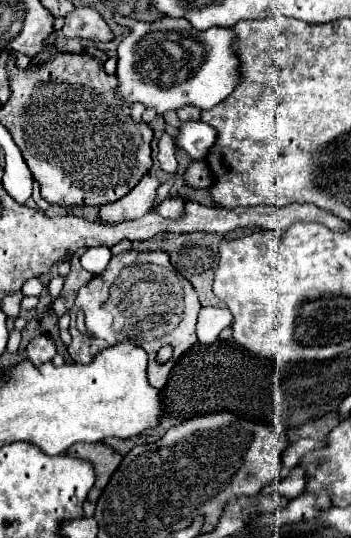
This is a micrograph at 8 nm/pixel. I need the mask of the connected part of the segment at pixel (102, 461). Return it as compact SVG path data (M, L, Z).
M80 442L80 444L74 444L68 454L76 456L76 458L86 458L86 460L92 460L94 462L94 468L96 468L96 484L94 488L90 490L88 494L88 500L90 502L96 502L102 494L102 490L106 488L108 480L112 478L112 474L118 470L120 462L122 462L122 454L116 452L114 448L110 448L108 444L104 442Z

